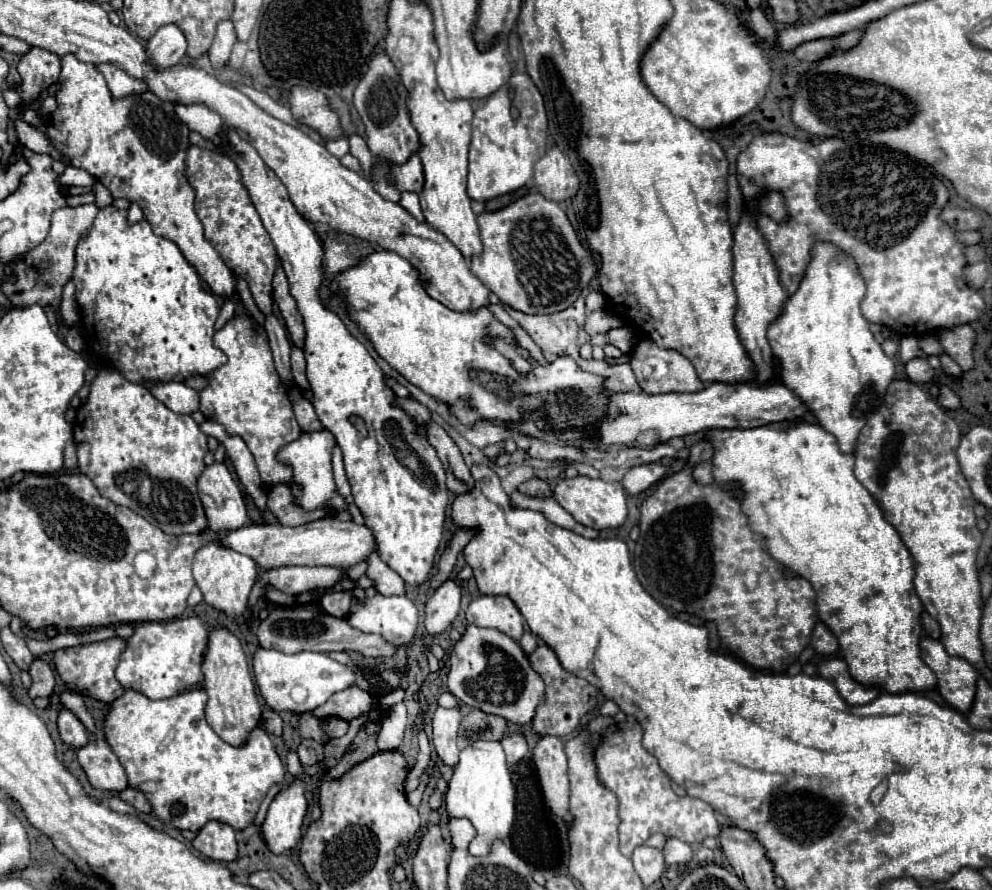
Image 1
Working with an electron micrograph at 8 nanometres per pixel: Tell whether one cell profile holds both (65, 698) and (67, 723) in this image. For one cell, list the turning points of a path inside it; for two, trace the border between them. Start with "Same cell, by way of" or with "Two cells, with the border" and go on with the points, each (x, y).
Two cells, with the border (60, 707), (72, 711), (72, 713), (76, 715), (76, 717), (82, 722), (82, 725), (84, 725), (84, 727), (86, 728), (87, 734), (91, 736)

